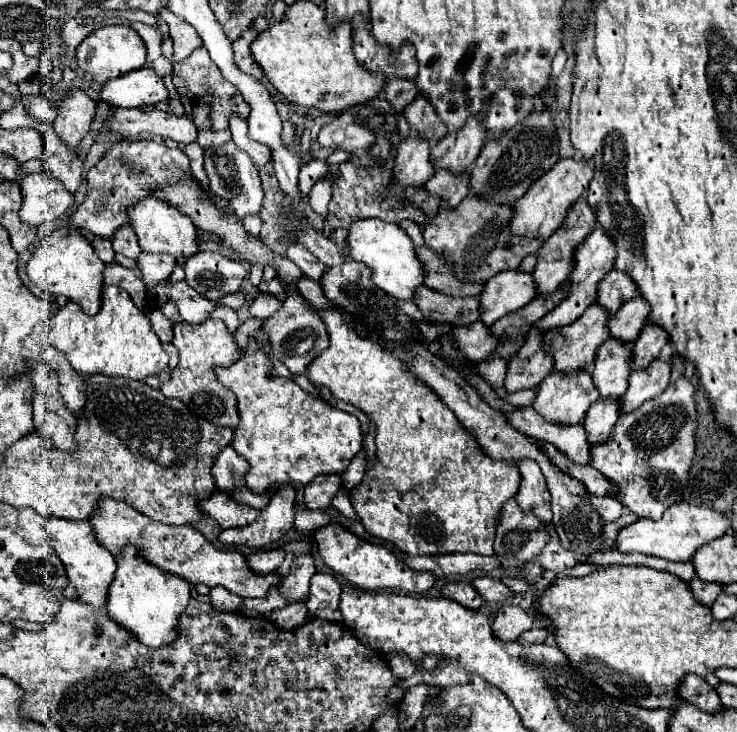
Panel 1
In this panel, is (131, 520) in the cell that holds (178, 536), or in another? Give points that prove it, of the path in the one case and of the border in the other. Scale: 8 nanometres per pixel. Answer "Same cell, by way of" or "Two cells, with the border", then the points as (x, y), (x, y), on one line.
Same cell, by way of (160, 531), (135, 540)

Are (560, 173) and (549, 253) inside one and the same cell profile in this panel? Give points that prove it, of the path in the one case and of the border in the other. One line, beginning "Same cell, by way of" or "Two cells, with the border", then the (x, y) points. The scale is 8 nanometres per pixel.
Two cells, with the border (545, 240), (549, 239), (550, 235), (562, 226), (570, 207), (580, 197), (586, 196)

